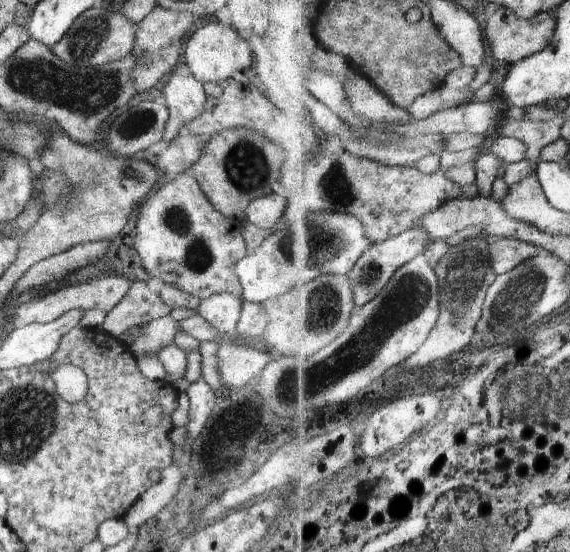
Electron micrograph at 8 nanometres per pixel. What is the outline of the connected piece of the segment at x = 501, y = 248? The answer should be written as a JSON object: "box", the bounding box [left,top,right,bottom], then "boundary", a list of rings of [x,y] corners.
{"box":[490,238,546,275],"boundary":[[[494,238],[491,243],[490,258],[497,275],[512,272],[522,262],[538,258],[546,252],[544,247],[516,239]]]}

